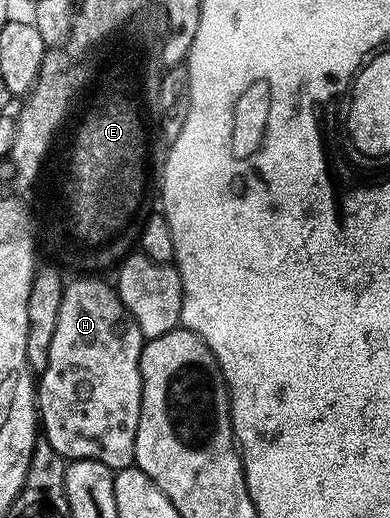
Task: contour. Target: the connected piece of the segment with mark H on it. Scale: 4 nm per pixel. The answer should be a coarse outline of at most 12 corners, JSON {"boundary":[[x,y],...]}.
{"boundary":[[111,283],[64,286],[38,424],[133,467],[146,337]]}

